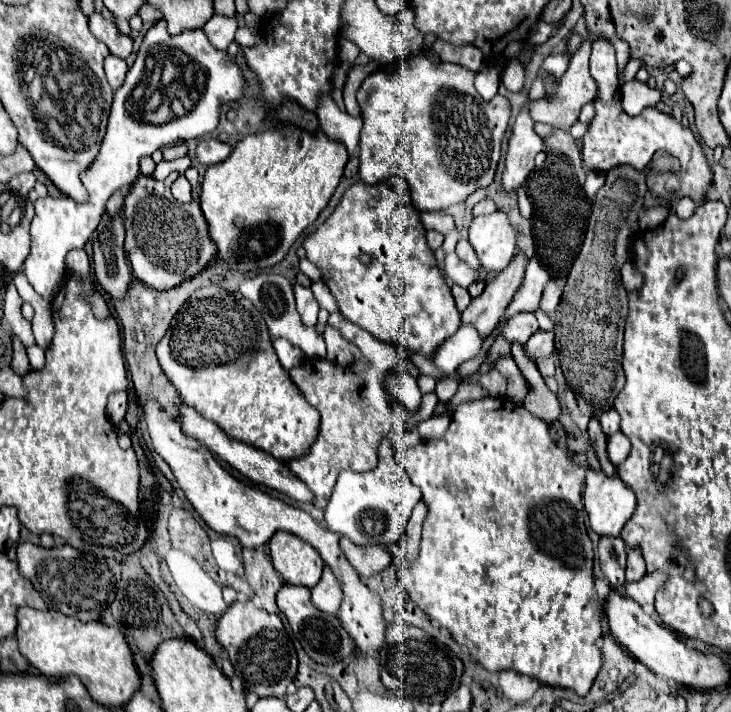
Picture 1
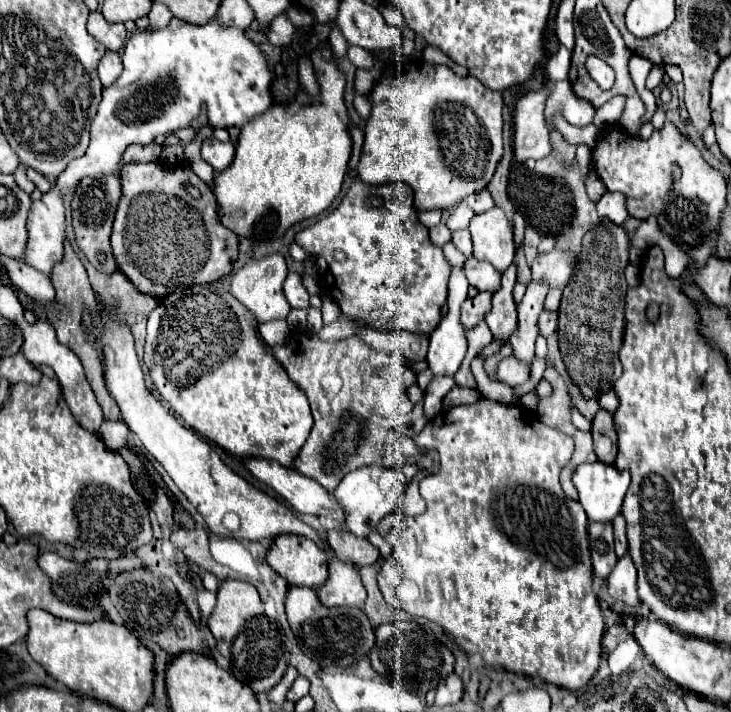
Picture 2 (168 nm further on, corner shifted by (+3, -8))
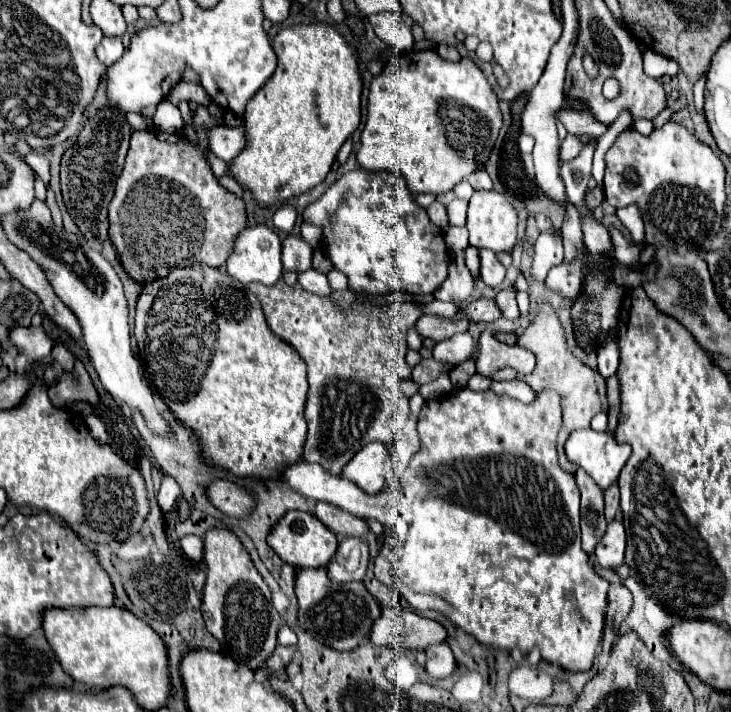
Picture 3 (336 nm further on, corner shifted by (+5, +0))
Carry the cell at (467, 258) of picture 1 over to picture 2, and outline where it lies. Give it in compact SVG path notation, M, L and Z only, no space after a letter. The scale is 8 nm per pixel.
M468 228L456 230L456 232L454 232L452 242L454 242L454 246L456 246L462 254L472 256L472 240L470 240L470 232L468 232Z

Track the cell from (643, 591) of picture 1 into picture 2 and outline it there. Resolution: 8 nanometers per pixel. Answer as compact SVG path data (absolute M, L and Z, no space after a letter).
M628 552L622 558L618 558L616 566L608 576L608 594L614 600L620 600L624 604L632 604L632 606L640 604L640 598L636 592L636 568Z

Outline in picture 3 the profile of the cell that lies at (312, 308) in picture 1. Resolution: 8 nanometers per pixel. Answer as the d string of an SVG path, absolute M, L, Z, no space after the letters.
M288 236L282 242L282 266L286 272L310 270L312 248L300 236Z

